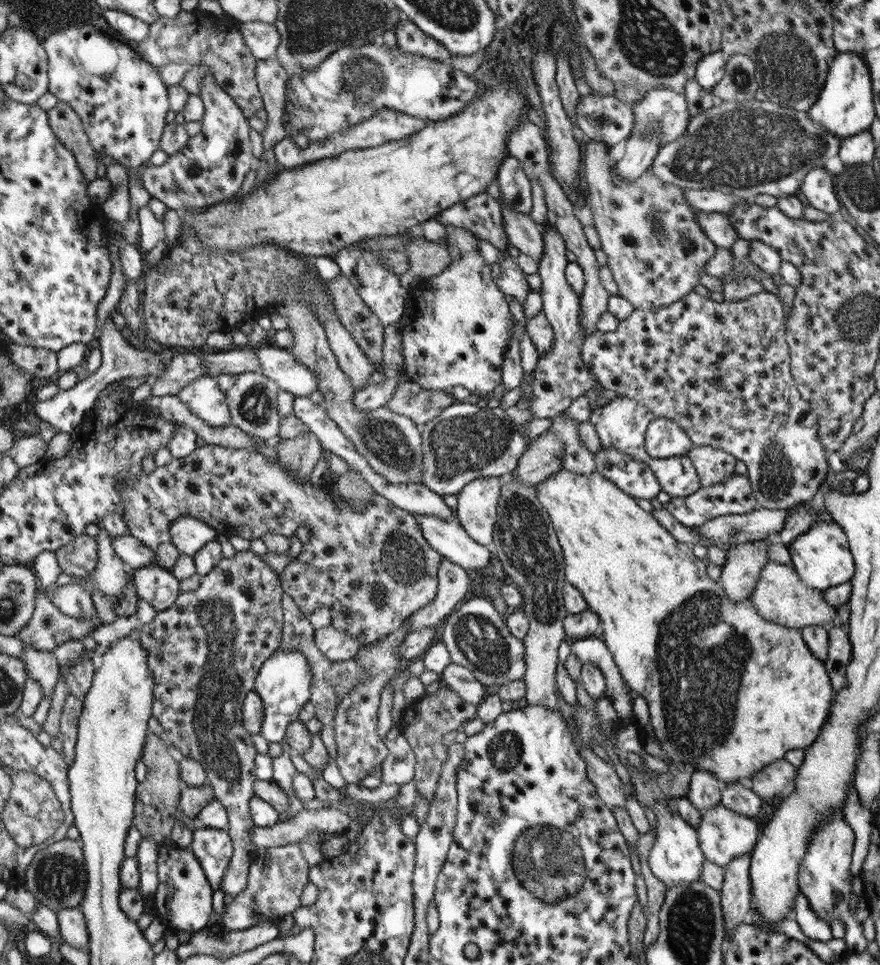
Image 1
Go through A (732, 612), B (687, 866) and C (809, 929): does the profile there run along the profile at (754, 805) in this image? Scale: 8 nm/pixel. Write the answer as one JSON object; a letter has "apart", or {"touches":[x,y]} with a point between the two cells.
{"A":{"touches":[735,782]},"B":"apart","C":"apart"}

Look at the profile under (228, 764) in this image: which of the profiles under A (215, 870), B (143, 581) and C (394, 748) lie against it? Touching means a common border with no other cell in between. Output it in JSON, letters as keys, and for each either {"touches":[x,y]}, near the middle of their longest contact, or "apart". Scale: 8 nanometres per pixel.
{"A":{"touches":[230,858]},"B":{"touches":[172,604]},"C":"apart"}

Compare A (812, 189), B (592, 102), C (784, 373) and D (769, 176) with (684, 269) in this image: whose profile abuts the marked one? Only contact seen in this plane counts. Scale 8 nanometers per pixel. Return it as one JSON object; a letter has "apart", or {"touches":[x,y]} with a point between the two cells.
{"A":"apart","B":{"touches":[602,141]},"C":{"touches":[664,305]},"D":{"touches":[663,181]}}

